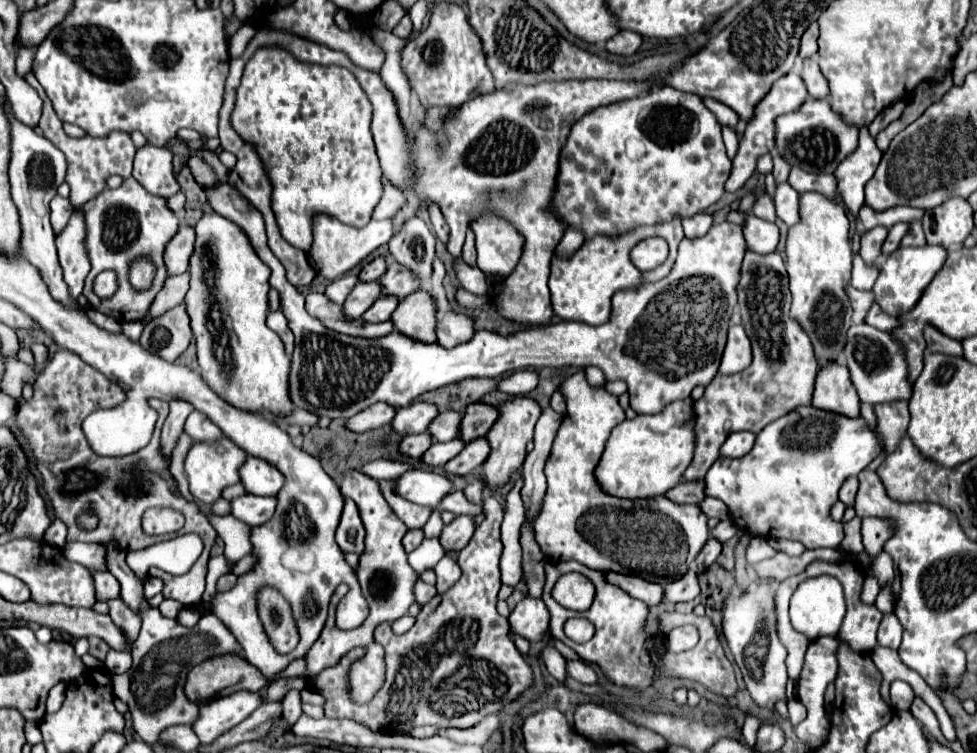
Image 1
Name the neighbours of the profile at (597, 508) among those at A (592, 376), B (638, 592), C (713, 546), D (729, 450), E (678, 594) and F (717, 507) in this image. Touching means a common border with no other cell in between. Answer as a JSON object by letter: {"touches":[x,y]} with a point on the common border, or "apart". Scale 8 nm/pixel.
{"A":{"touches":[589,383]},"B":{"touches":[636,575]},"C":{"touches":[701,548]},"D":"apart","E":{"touches":[678,577]},"F":{"touches":[703,511]}}

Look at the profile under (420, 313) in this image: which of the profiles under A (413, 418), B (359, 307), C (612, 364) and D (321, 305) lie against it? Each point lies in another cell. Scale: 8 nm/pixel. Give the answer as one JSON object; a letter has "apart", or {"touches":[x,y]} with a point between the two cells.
{"A":"apart","B":"apart","C":{"touches":[413,338]},"D":{"touches":[393,324]}}

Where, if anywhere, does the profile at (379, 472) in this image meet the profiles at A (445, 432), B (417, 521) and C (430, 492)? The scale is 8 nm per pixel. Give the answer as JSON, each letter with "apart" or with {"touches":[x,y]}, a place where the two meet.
{"A":"apart","B":{"touches":[387,479]},"C":{"touches":[403,474]}}

